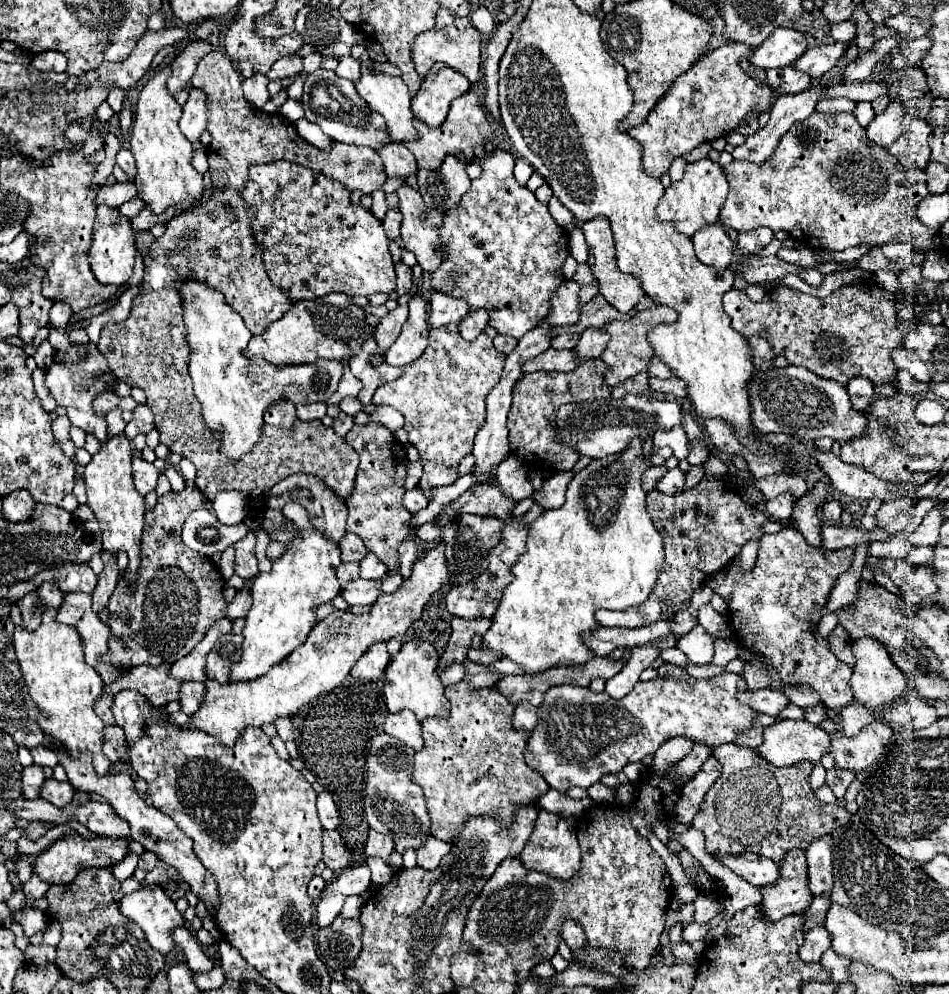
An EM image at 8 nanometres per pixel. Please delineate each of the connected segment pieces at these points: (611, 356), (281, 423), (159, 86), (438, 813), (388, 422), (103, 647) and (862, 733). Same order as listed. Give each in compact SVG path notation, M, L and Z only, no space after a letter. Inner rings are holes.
M657 306L657 308L649 308L645 312L639 312L635 318L629 318L625 322L621 320L613 320L605 326L605 330L609 332L611 340L609 346L603 350L601 358L605 360L605 364L609 366L607 374L605 374L605 384L609 386L617 386L621 382L625 382L627 378L633 378L635 374L639 374L641 370L647 370L647 366L651 364L655 352L653 346L647 340L647 334L651 332L651 328L655 324L663 324L663 322L677 322L677 312L669 306Z
M281 402L281 406L273 406L273 410L269 410L269 414L265 414L265 422L269 426L281 428L281 430L291 430L295 420L297 420L295 406L289 402Z
M161 64L153 76L145 82L145 86L139 92L139 100L133 110L133 128L131 128L131 152L137 162L137 176L135 176L135 186L137 186L137 196L147 202L155 214L163 212L171 204L179 204L181 212L197 206L197 200L201 198L203 192L203 176L193 168L191 156L193 156L193 146L185 138L185 134L179 130L177 122L181 118L181 106L173 98L173 94L167 90L167 78L171 76L169 64Z
M461 680L445 688L445 696L451 702L451 712L447 718L425 718L423 726L423 750L415 752L415 766L411 780L423 788L427 812L431 818L431 836L443 842L455 842L455 838L465 828L465 822L473 816L493 816L501 828L509 828L519 806L539 800L549 784L545 778L525 764L525 748L529 740L527 730L513 730L513 706L493 688L475 690L467 680Z
M381 406L381 408L377 408L371 416L373 416L377 422L385 424L391 432L395 432L397 428L403 426L403 416L401 416L401 412L397 412L397 410L389 408L389 406Z
M73 592L65 596L65 602L59 608L59 622L77 626L83 644L85 644L85 662L91 664L103 678L105 684L115 682L117 678L125 676L131 666L113 666L101 660L103 654L109 652L109 626L103 624L91 608L91 594Z
M871 722L851 738L841 732L831 734L835 738L831 752L831 756L835 758L835 766L855 772L865 770L881 756L881 752L889 744L891 734L893 730L883 722Z

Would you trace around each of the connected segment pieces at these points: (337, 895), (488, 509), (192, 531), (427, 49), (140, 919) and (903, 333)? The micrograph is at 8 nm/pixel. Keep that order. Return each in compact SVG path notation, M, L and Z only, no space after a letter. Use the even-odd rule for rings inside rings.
M367 862L343 870L343 874L335 878L319 898L317 912L315 912L317 926L319 928L329 926L339 916L343 900L351 894L363 894L369 886L371 886L371 870Z
M489 482L489 484L477 484L469 488L459 500L451 502L443 514L437 518L441 522L447 522L451 518L457 518L457 514L489 514L499 520L505 520L511 516L513 508L517 504L501 492L499 482Z
M207 508L195 510L183 524L183 544L203 556L221 554L239 542L249 530L245 524L225 526Z
M441 8L437 12L435 28L425 34L419 34L415 38L415 46L413 46L415 70L419 72L419 76L425 76L435 62L443 62L443 64L451 66L453 70L461 72L471 84L475 84L479 80L479 68L481 68L479 48L481 48L481 38L479 38L479 32L473 28L471 20L469 18L453 18L449 14L449 10Z
M159 886L147 890L139 888L137 892L123 896L119 910L145 932L147 942L157 952L169 956L175 950L173 930L183 926L185 920L177 912L175 902L169 900Z
M875 280L847 284L827 298L817 298L791 288L777 288L769 290L761 302L749 300L743 292L737 300L735 290L729 290L723 296L723 310L739 334L757 334L765 338L771 344L773 354L785 356L793 366L803 366L813 374L841 382L843 386L857 376L865 376L879 386L893 382L897 376L891 352L905 344L905 338L915 330L915 324L900 322L895 296L879 284L873 288L873 284Z

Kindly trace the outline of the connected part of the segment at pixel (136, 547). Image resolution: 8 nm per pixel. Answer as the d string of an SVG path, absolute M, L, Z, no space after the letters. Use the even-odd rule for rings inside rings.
M113 436L101 450L91 458L83 472L87 484L87 506L103 530L103 550L109 554L127 552L129 566L123 572L127 588L135 588L139 582L139 560L141 560L141 534L145 526L145 500L137 492L131 476L131 442L125 436Z

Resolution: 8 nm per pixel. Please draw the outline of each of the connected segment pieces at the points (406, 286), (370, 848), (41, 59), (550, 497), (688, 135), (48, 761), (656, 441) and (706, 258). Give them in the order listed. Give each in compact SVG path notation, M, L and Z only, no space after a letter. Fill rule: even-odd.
M399 262L399 264L395 264L395 274L397 274L397 288L395 288L395 292L397 292L399 296L409 294L409 290L413 288L413 274L411 274L411 268L405 266L403 262Z
M369 830L369 840L365 846L365 856L379 856L387 860L387 856L393 850L393 840L387 834L379 834L375 830Z
M45 50L45 52L39 52L33 56L31 64L37 68L37 70L55 70L55 72L65 72L67 68L67 58L57 52L57 50Z
M557 472L551 478L547 478L543 482L543 488L533 492L535 502L539 502L547 510L559 508L565 502L565 490L567 490L567 484L573 476L575 476L573 472Z
M729 42L711 50L677 78L673 88L667 90L641 126L629 130L629 136L643 144L643 170L649 176L659 178L669 170L675 156L683 156L703 142L727 136L739 122L771 108L773 90L741 68L741 60L749 60L751 54L753 48L743 42Z
M45 746L33 748L31 754L33 754L35 764L39 764L39 766L51 766L51 768L53 768L53 766L57 764L57 756L55 756L49 748L45 748Z
M675 426L673 430L669 430L667 434L657 434L653 436L653 446L661 448L661 446L669 446L673 450L673 456L677 460L685 458L685 430L683 426Z
M719 222L699 228L693 236L697 258L715 268L729 268L733 260L733 242Z

